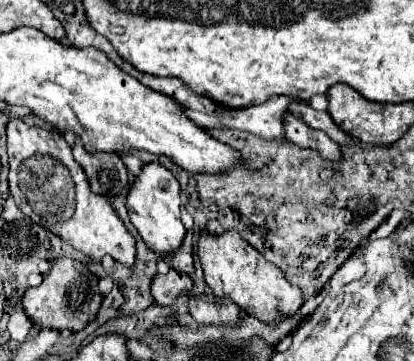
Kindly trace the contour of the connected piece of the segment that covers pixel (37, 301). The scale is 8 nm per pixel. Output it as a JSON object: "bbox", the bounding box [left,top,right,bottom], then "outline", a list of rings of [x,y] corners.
{"bbox":[23,257,103,333],"outline":[[[57,257],[51,261],[49,273],[43,275],[43,283],[39,287],[27,289],[27,293],[23,295],[23,309],[27,317],[39,327],[49,327],[55,331],[71,329],[75,333],[87,327],[87,323],[95,319],[101,301],[103,297],[97,289],[97,277],[87,269],[85,263]]]}

